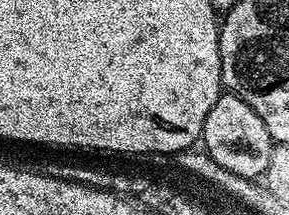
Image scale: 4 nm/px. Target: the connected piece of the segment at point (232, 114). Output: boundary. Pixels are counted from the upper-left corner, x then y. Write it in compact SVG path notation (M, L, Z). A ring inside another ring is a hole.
M220 94L217 105L209 109L209 117L205 117L202 146L219 165L231 167L231 170L244 174L252 174L256 178L265 169L269 169L269 161L273 154L273 140L265 121L252 109L251 104L240 95Z

